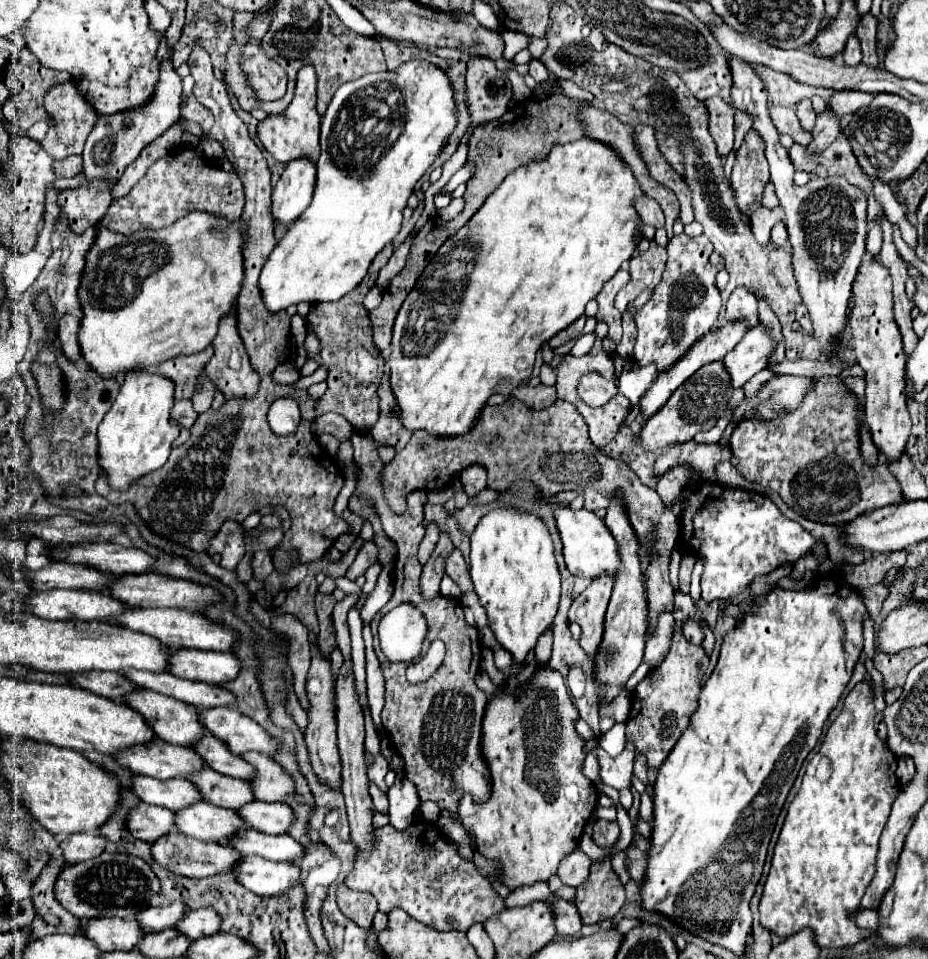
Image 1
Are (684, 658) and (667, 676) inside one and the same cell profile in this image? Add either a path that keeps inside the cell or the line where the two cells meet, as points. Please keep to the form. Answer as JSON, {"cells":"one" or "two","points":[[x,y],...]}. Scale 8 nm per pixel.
{"cells":"one","points":[[678,670]]}

